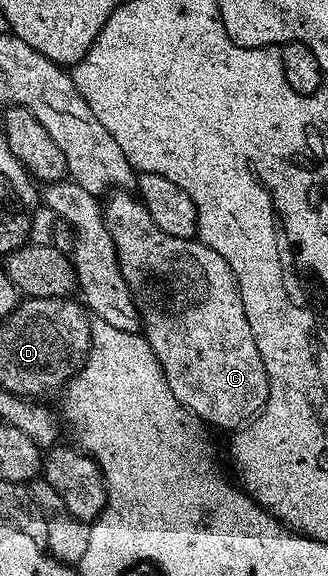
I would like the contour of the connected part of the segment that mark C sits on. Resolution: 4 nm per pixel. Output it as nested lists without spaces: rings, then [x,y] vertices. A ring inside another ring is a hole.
[[[113,191],[108,194],[108,197],[109,202],[107,200],[104,202],[103,212],[107,227],[111,231],[111,239],[117,248],[117,258],[121,264],[123,279],[137,303],[137,315],[143,326],[143,335],[149,340],[149,346],[152,347],[153,353],[159,359],[159,363],[163,367],[163,375],[167,379],[175,399],[184,409],[191,410],[199,420],[204,421],[206,426],[218,425],[221,429],[236,431],[241,426],[248,425],[265,408],[269,394],[269,376],[265,370],[265,360],[259,355],[259,347],[255,347],[255,335],[251,335],[251,323],[247,319],[247,311],[243,311],[241,292],[227,259],[223,259],[223,255],[219,255],[219,251],[211,251],[211,247],[207,247],[199,239],[179,239],[175,235],[167,235],[167,231],[158,227],[155,219],[151,219],[145,204],[132,192]]]

